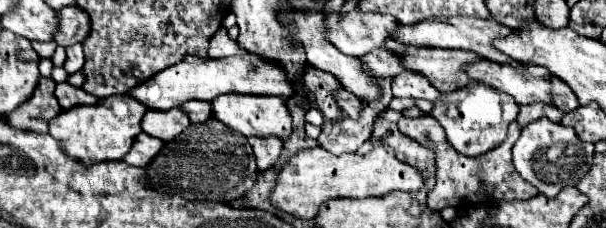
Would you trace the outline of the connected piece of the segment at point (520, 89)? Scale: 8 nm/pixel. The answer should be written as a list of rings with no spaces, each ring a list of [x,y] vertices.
[[[477,61],[465,69],[475,81],[487,83],[497,91],[503,91],[515,99],[517,105],[529,103],[553,103],[551,99],[551,73],[539,65],[525,63],[525,69],[513,69],[511,65]]]

